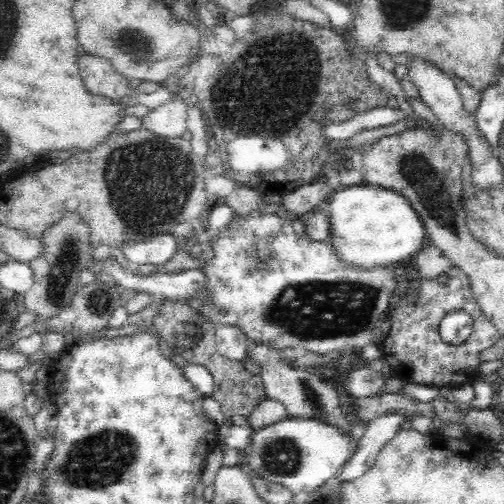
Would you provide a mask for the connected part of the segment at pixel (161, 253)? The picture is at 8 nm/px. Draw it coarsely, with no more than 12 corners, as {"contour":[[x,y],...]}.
{"contour":[[156,235],[121,248],[132,267],[166,264],[175,239]]}

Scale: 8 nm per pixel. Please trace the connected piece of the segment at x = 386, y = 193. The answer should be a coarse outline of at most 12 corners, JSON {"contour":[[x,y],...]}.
{"contour":[[342,188],[326,206],[337,251],[372,268],[429,243],[402,193]]}

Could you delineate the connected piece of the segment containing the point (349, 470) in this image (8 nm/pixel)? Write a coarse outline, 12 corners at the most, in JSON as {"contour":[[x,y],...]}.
{"contour":[[381,416],[363,431],[337,482],[360,478],[372,468],[384,440],[406,417]]}

